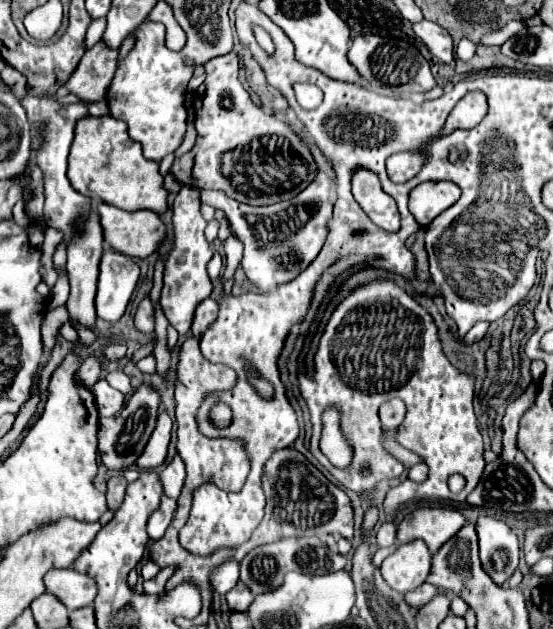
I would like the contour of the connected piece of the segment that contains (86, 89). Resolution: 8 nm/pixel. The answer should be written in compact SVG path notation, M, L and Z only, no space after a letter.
M99 42L95 48L83 54L79 68L75 70L75 74L71 74L65 87L87 104L99 102L107 94L115 68L117 52L107 52L107 48L103 48L103 42Z

